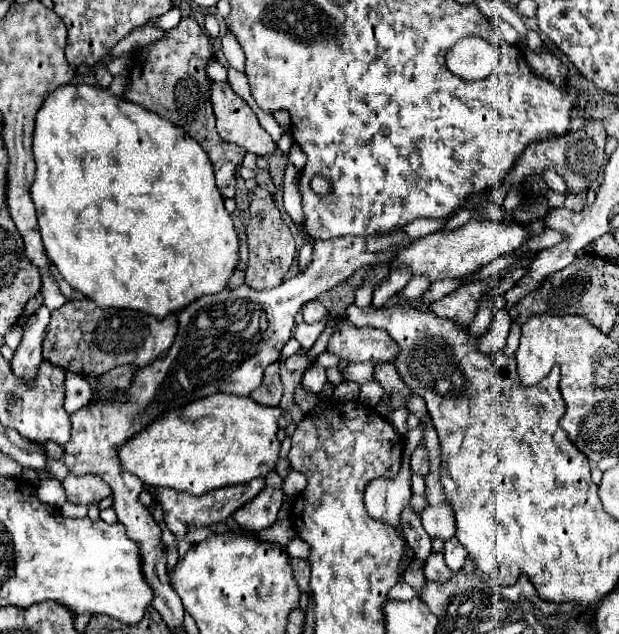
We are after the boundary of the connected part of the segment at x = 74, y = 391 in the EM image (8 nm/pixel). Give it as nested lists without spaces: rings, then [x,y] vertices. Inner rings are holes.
[[[68,373],[64,383],[66,383],[66,385],[64,385],[64,387],[66,387],[66,403],[64,403],[64,409],[66,409],[68,413],[74,413],[76,409],[84,407],[84,403],[88,403],[88,401],[92,399],[92,393],[86,391],[86,379],[84,379],[84,377],[76,377],[76,373]],[[76,397],[80,397],[80,407],[76,407],[76,405],[72,403],[72,399],[76,399]]]

